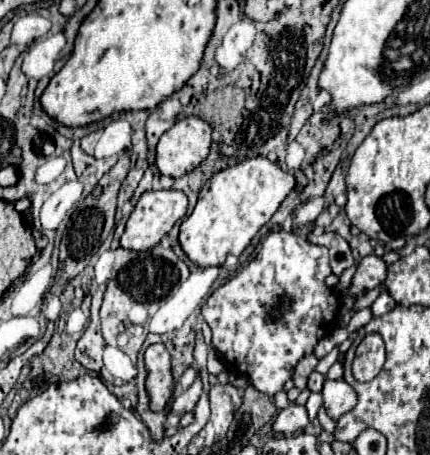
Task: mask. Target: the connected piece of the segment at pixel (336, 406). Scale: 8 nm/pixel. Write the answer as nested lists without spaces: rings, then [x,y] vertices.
[[[327,380],[321,394],[327,416],[333,420],[339,420],[343,414],[351,412],[357,402],[355,390],[345,380]]]

